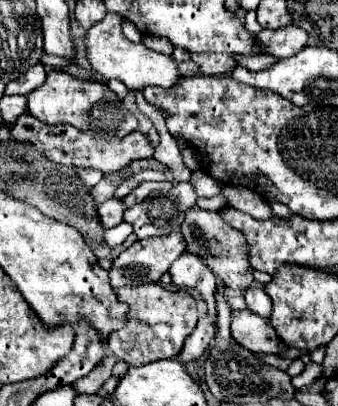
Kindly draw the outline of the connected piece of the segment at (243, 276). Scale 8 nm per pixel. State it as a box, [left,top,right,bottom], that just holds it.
[182,206,254,290]

